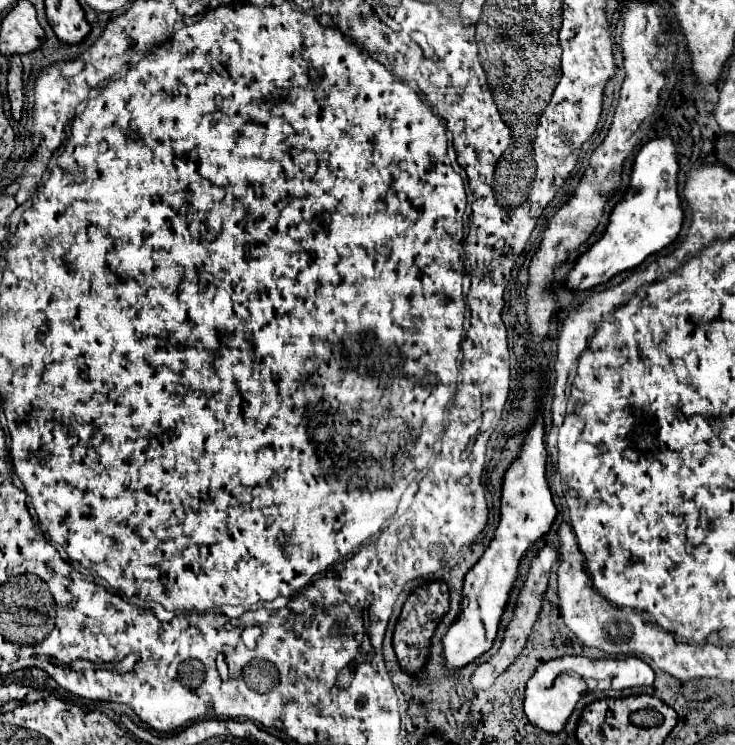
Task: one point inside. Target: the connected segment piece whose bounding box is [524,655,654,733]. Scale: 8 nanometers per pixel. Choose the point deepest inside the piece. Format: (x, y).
(552, 692)

